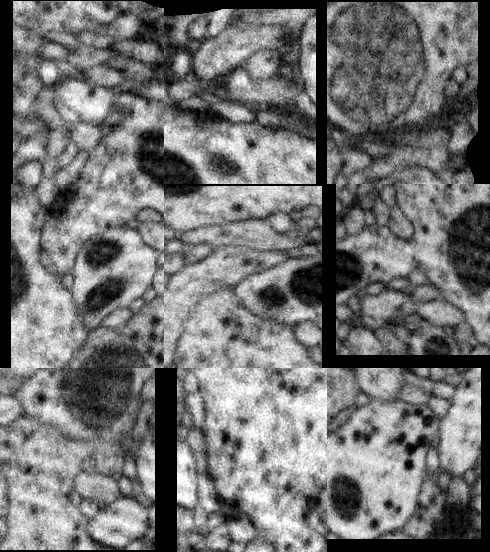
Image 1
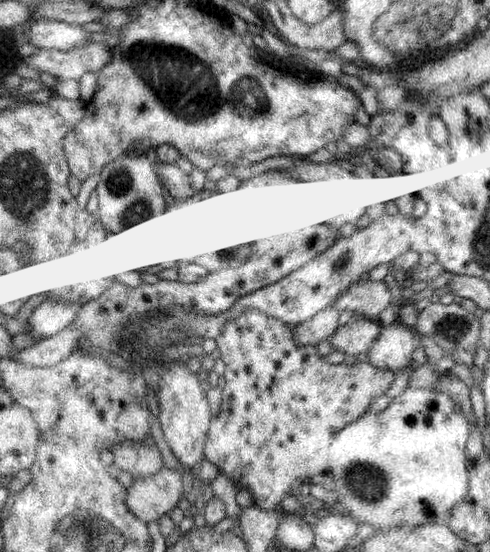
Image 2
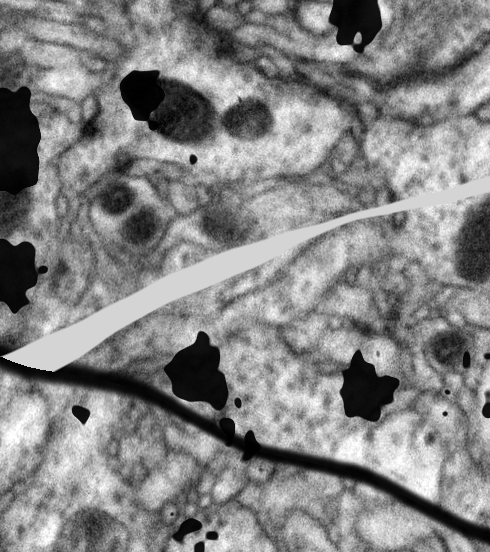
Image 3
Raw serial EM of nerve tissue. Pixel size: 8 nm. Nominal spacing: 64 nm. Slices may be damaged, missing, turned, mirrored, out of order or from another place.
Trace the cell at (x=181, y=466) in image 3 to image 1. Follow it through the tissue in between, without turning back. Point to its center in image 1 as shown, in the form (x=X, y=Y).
(x=123, y=521)

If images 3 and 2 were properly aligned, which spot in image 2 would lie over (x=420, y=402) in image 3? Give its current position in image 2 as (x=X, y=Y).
(x=432, y=382)

